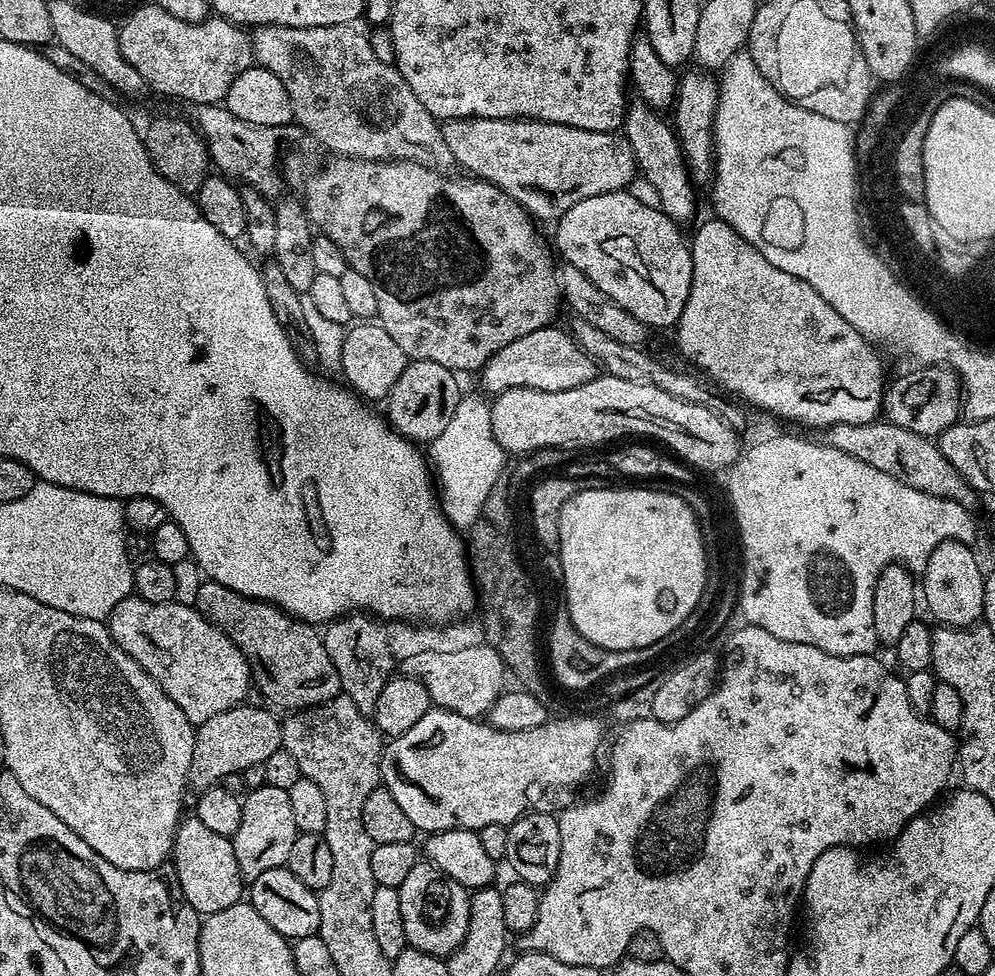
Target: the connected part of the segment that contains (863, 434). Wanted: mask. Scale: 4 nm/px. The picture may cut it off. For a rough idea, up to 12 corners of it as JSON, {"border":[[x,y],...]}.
{"border":[[887,422],[822,440],[916,490],[971,509],[977,493],[939,443]]}

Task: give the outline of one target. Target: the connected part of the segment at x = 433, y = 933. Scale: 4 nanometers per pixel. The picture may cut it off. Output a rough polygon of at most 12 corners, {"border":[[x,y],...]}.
{"border":[[417,862],[399,889],[409,945],[451,956],[465,889]]}

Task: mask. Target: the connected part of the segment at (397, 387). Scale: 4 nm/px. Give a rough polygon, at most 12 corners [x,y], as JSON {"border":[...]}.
{"border":[[409,362],[386,399],[407,440],[436,440],[462,395],[457,373]]}

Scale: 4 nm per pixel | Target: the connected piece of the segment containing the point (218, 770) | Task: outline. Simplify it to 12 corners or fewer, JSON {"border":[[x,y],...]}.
{"border":[[248,702],[195,729],[189,789],[217,787],[282,747]]}

